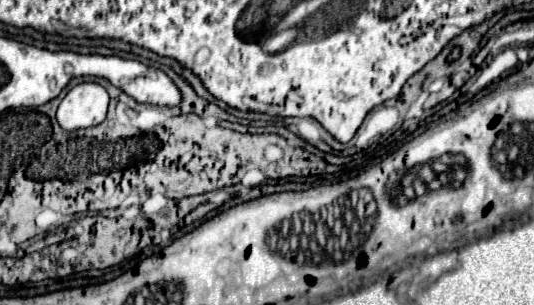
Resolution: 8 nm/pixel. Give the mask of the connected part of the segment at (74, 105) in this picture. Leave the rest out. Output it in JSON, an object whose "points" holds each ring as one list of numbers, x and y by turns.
{"points":[[81,82,69,90,57,110,57,124,67,130,91,128,105,120,109,106,107,90,97,82]]}

